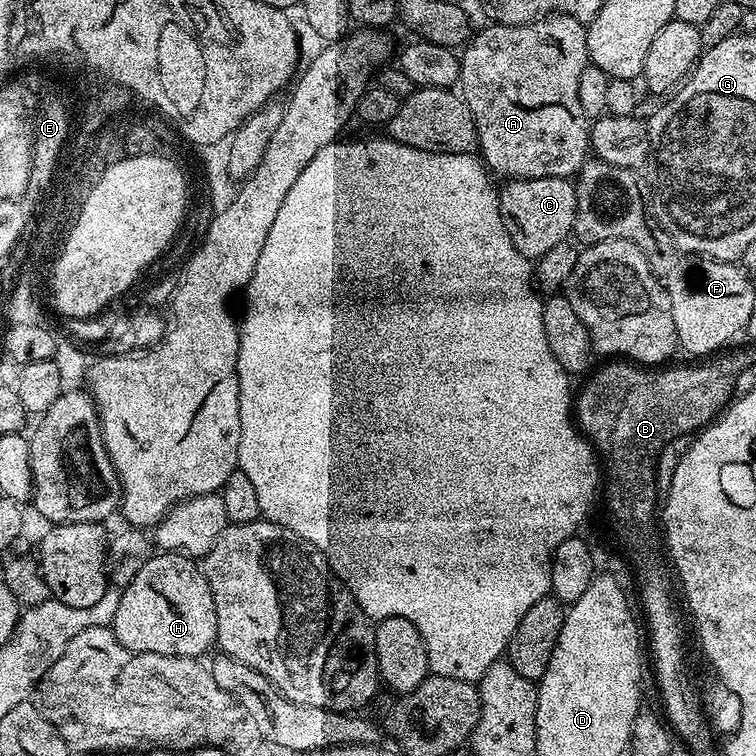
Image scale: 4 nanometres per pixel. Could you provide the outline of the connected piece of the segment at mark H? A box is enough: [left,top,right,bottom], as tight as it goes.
[110,552,216,657]

